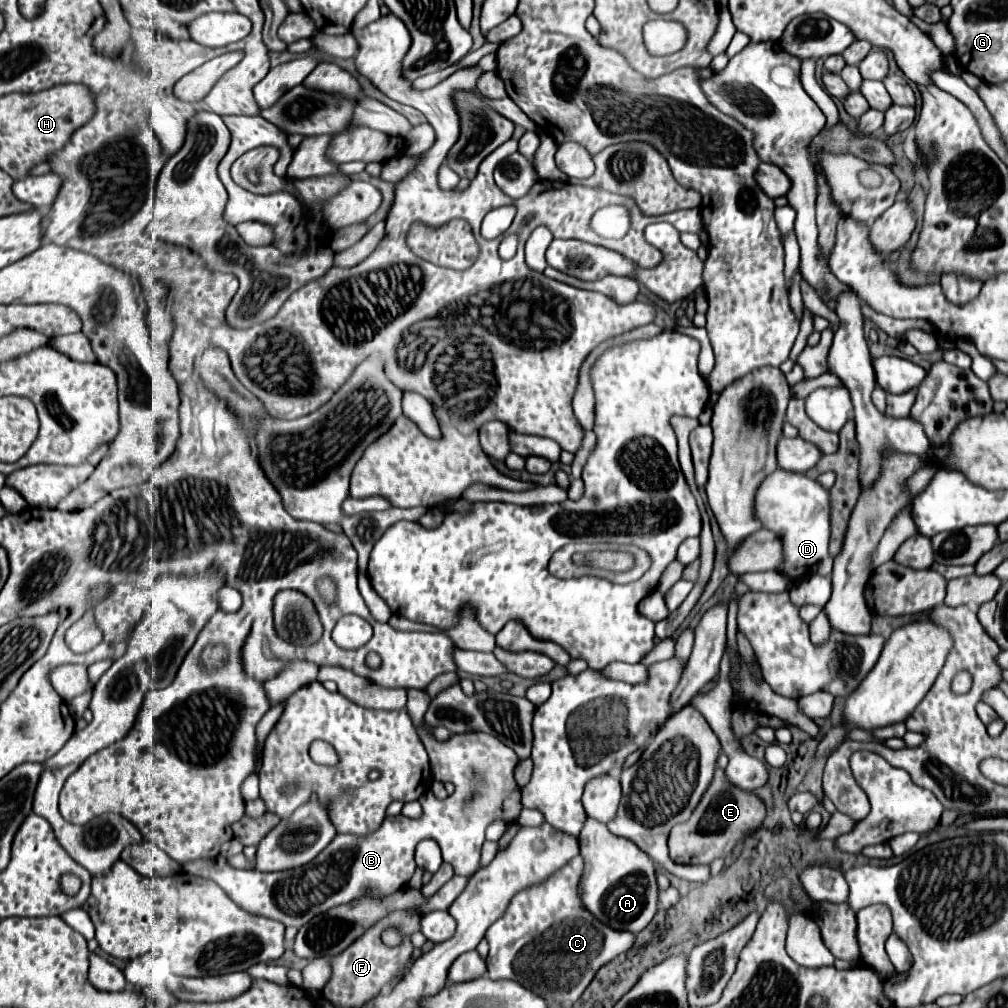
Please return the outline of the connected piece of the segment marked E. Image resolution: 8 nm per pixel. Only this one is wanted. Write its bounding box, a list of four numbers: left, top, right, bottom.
[669,768,765,864]

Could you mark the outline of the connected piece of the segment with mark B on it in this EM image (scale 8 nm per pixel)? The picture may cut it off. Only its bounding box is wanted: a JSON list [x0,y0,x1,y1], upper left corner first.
[183,730,521,928]

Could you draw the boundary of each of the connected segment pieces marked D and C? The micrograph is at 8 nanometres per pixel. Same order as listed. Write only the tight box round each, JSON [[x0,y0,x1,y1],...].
[[755,468,833,580],[485,856,635,1006]]

